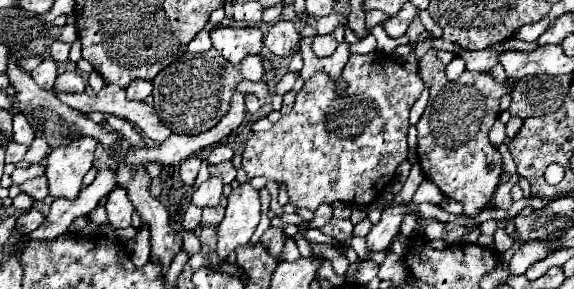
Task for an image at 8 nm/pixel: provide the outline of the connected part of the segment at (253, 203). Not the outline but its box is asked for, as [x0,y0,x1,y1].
[216,184,260,260]

